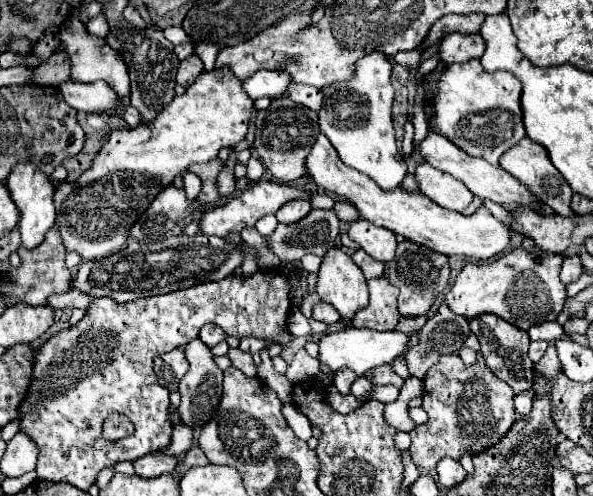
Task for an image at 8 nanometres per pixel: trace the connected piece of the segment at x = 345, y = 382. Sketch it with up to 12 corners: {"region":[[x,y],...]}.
{"region":[[337,371],[333,385],[345,397],[357,375],[353,371]]}

